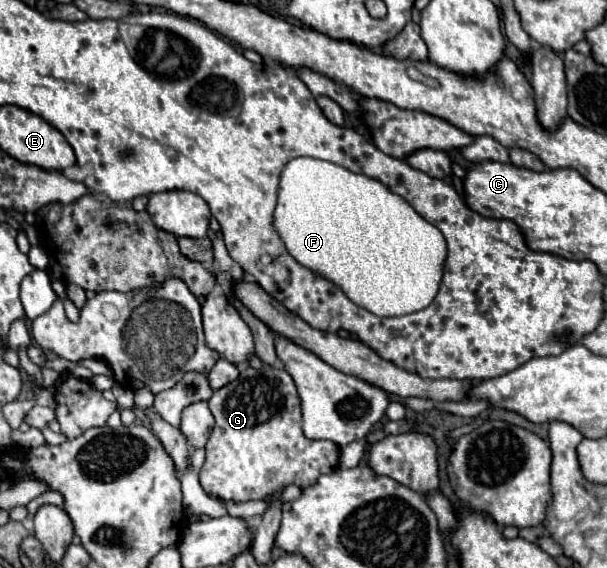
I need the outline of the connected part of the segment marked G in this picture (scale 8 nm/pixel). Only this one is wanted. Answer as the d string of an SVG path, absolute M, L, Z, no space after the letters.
M263 364L261 370L245 368L237 380L219 388L209 398L215 418L205 446L205 464L199 472L201 486L225 500L263 500L287 484L307 488L321 474L333 472L339 448L329 440L307 440L301 430L301 404L293 378L283 366Z

